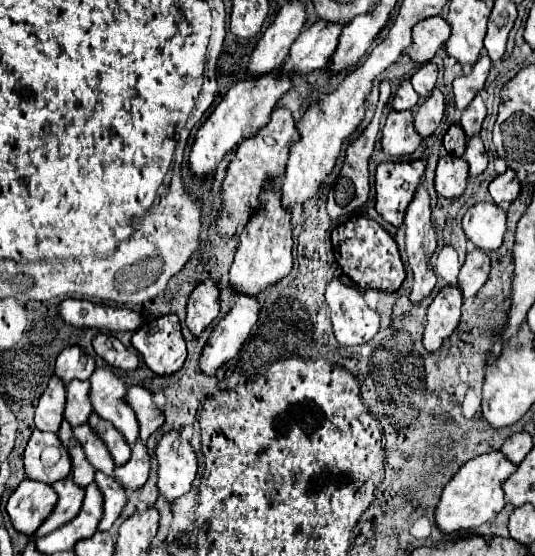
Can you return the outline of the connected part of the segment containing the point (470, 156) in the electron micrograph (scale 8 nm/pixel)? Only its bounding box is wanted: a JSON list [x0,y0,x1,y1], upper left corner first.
[463,135,487,177]

